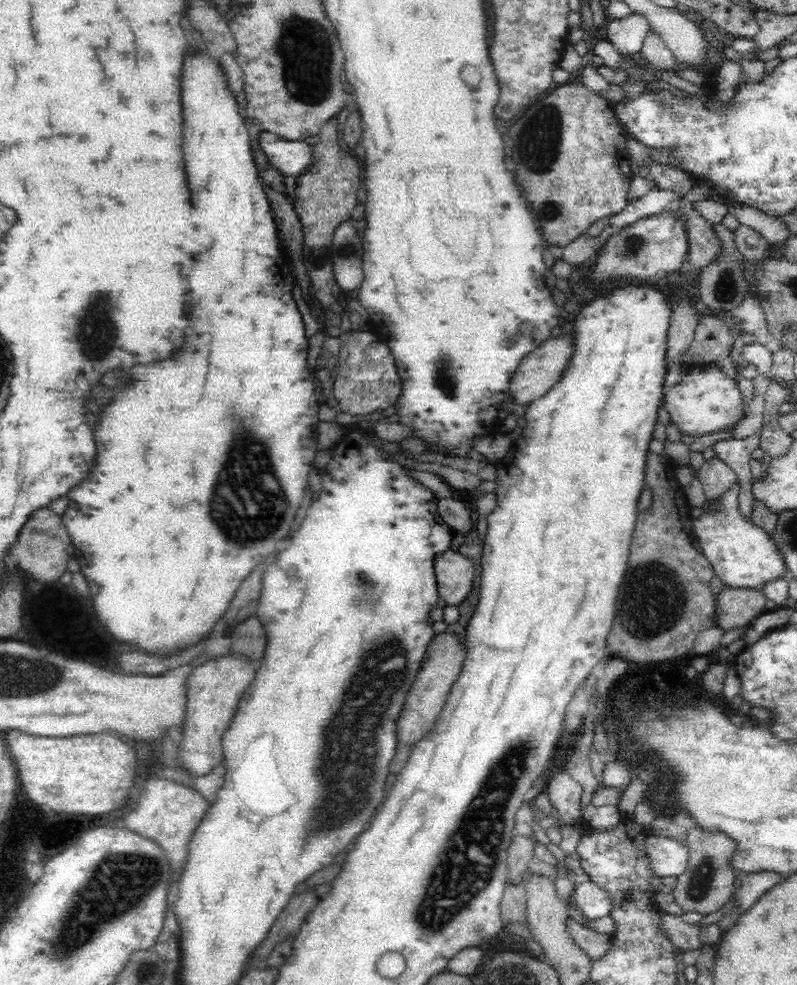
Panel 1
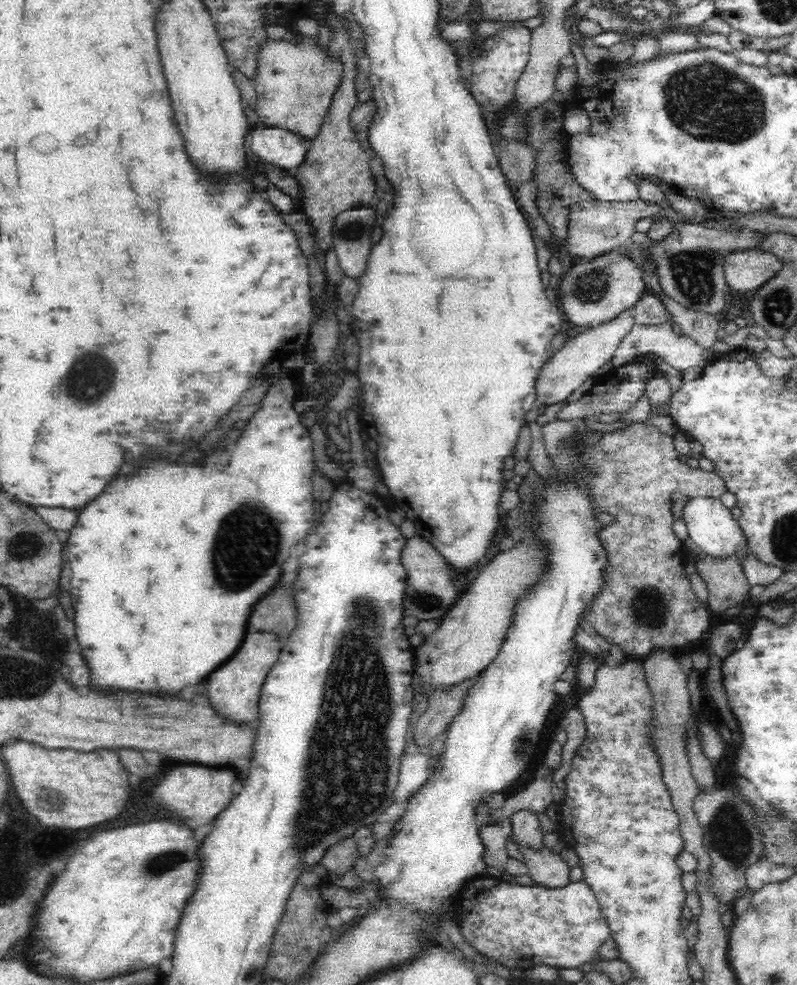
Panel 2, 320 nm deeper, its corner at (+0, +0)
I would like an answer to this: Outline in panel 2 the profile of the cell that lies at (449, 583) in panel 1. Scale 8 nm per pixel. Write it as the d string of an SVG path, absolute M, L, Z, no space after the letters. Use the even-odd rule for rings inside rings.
M416 536L407 539L400 552L400 562L407 571L407 584L403 590L403 605L406 616L418 620L438 620L451 609L457 600L456 587L452 583L451 569L443 555L428 541Z

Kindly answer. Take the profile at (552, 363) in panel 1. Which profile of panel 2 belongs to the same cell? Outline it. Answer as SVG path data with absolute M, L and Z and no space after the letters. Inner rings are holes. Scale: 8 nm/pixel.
M626 309L624 312L620 313L615 319L610 322L598 325L594 327L593 330L582 330L582 336L576 336L572 338L570 342L566 340L563 348L556 352L554 356L549 358L544 366L541 367L541 371L537 374L536 381L536 394L537 394L537 404L556 404L556 402L565 401L574 390L580 388L590 376L594 376L594 373L598 371L603 364L606 364L608 360L612 359L616 349L622 339L632 330L635 325L635 316L632 309Z

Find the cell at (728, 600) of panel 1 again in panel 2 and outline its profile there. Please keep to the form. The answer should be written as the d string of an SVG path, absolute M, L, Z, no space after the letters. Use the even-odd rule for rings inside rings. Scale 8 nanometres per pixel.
M700 553L694 558L696 574L707 586L707 608L714 612L724 612L737 606L749 597L748 584L738 557L716 558Z

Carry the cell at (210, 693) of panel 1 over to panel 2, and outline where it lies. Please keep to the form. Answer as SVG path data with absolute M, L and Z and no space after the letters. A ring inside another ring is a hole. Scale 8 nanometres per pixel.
M260 632L247 634L245 640L222 667L218 667L206 679L209 702L213 709L225 720L234 721L238 725L257 723L260 702L261 687L269 670L280 659L284 640L272 632Z

